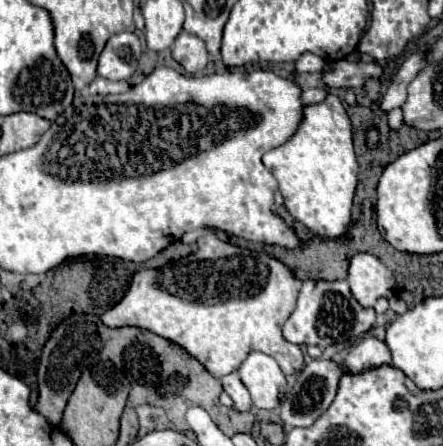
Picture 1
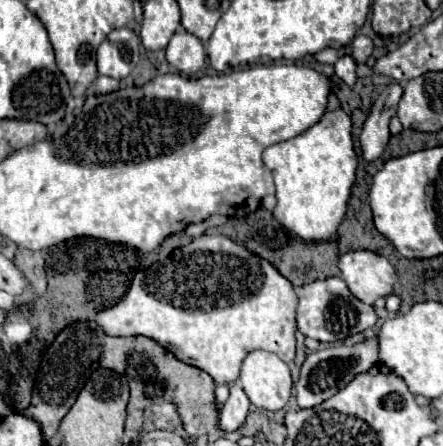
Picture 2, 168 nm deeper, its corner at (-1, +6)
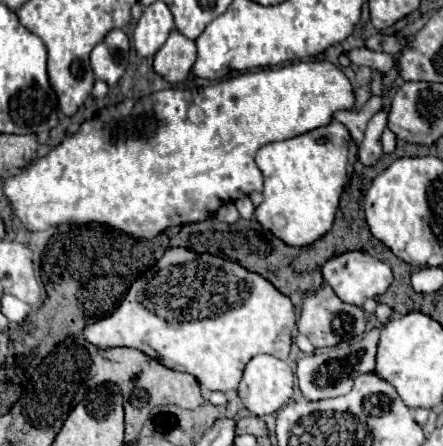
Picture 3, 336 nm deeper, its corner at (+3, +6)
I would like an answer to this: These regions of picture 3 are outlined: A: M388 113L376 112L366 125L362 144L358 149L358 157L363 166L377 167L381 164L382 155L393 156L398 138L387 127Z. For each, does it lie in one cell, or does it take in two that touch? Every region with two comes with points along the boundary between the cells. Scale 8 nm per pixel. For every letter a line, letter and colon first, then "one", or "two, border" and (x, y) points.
A: two, border (386, 126), (380, 135), (381, 152), (383, 154)

